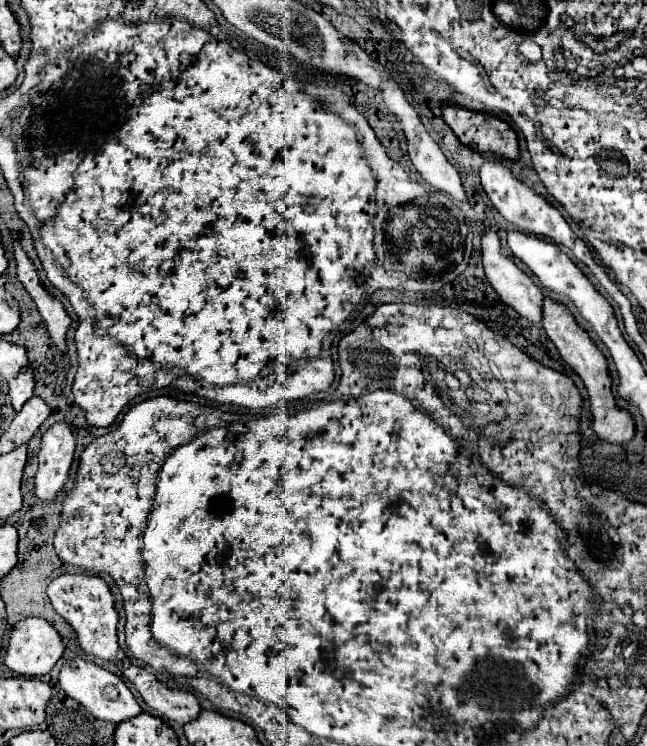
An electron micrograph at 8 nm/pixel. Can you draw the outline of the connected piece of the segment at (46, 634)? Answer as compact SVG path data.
M27 617L27 619L21 619L9 635L5 665L17 675L41 677L41 675L47 675L55 667L61 655L63 655L63 643L61 643L59 633L53 629L53 625L41 617Z

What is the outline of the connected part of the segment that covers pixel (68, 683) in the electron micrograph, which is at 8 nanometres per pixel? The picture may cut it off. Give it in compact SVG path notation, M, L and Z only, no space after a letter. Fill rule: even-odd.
M75 657L75 659L69 659L63 663L61 673L59 673L59 685L65 689L65 693L69 697L79 701L89 713L93 713L95 717L99 717L103 721L121 723L123 719L135 717L141 711L133 693L117 675L113 675L111 671L95 665L93 661L85 661L81 657Z

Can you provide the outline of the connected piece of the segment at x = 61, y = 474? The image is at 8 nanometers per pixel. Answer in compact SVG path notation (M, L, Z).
M65 421L51 425L43 437L37 453L39 469L35 473L35 495L45 501L53 501L63 489L73 463L75 437Z

